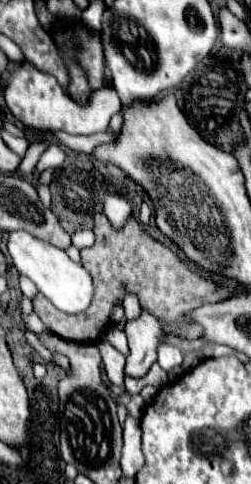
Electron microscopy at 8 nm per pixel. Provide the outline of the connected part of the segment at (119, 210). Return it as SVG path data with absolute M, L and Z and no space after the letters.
M106 195L104 199L104 215L108 217L114 229L122 229L130 219L130 203L116 195Z

